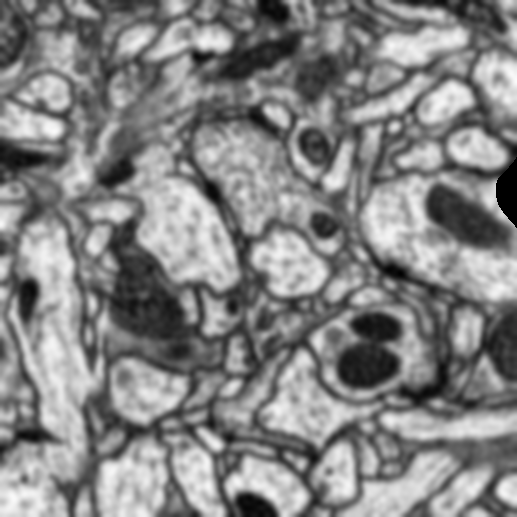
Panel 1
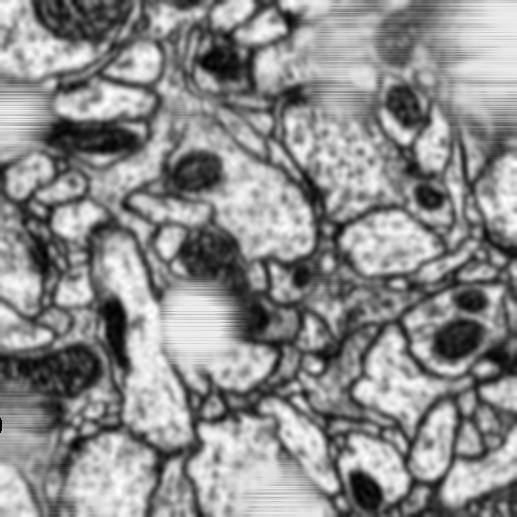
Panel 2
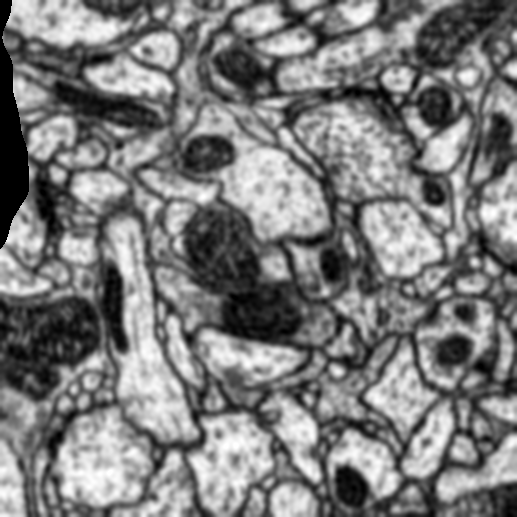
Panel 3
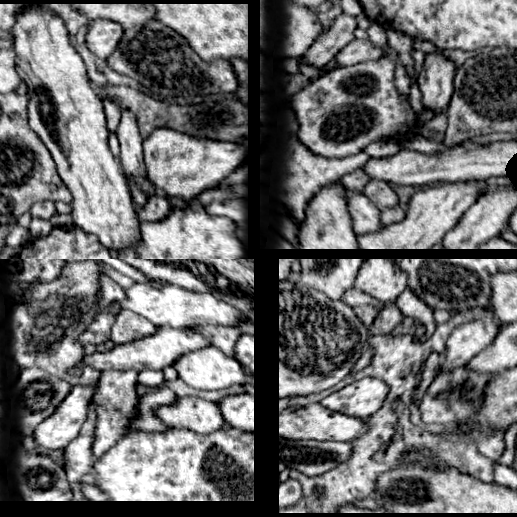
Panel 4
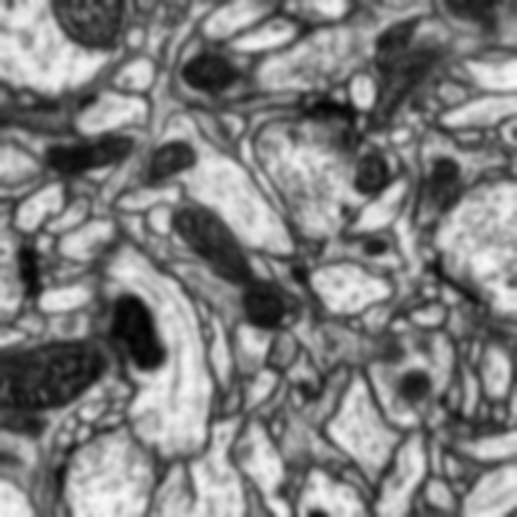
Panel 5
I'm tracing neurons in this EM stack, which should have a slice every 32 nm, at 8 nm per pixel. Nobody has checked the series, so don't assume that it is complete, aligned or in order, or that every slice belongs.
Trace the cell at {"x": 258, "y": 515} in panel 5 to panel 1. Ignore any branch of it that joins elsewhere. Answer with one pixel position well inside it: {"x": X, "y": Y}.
{"x": 175, "y": 505}

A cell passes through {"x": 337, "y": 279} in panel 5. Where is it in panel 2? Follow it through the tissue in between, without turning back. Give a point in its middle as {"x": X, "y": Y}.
{"x": 387, "y": 244}

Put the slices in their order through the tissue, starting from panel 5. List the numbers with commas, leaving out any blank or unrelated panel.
5, 3, 2, 4, 1

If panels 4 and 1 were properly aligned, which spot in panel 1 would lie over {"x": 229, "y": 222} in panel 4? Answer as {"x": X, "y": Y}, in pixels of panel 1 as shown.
{"x": 169, "y": 449}

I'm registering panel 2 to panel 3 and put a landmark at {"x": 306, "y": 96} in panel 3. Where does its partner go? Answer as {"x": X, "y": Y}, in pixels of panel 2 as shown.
{"x": 288, "y": 92}

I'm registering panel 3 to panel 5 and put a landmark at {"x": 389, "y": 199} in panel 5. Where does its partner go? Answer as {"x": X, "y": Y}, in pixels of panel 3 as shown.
{"x": 450, "y": 143}

